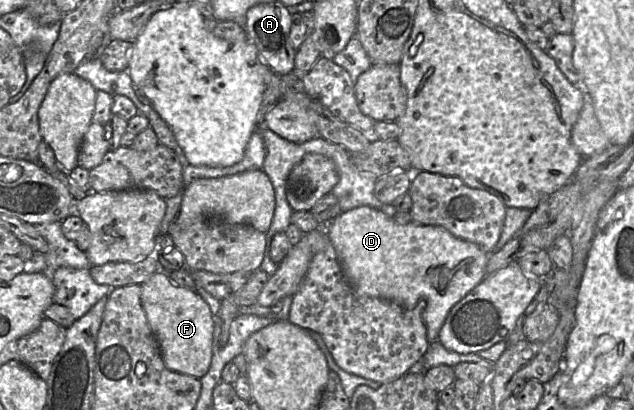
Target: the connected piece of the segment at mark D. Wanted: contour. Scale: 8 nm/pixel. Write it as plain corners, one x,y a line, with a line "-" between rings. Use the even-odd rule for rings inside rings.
360,206
340,212
326,225
326,229
344,278
355,293
392,301
406,309
414,309
420,302
425,302
421,318
426,326
429,342
437,340
453,306
486,276
490,254
472,242
457,238
442,226
420,225
414,222
399,225
377,209

